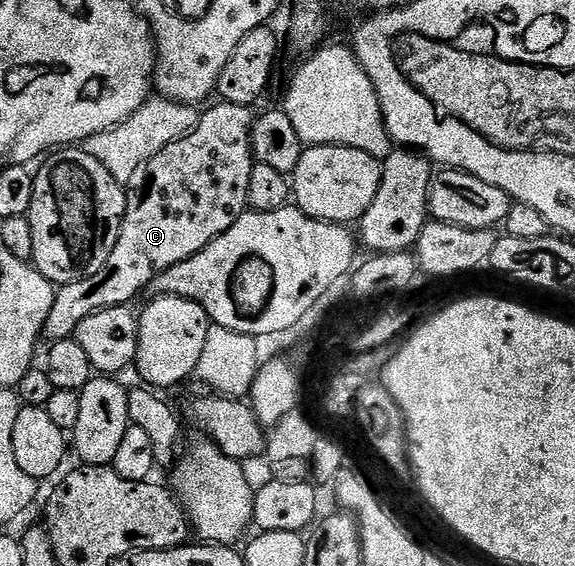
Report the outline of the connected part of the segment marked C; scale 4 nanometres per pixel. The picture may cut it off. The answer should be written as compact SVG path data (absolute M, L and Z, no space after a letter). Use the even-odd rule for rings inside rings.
M216 102L209 112L201 115L198 126L186 138L174 142L162 154L150 158L138 174L134 174L134 182L127 189L128 205L124 211L124 221L120 227L120 237L106 258L106 266L98 270L90 278L80 284L65 284L57 291L54 306L50 308L50 318L46 318L44 336L49 341L66 340L75 337L78 322L90 318L90 314L101 312L107 308L122 308L131 305L132 299L140 291L151 289L156 276L170 266L178 266L178 262L186 262L194 254L198 254L210 242L214 242L248 208L248 191L250 190L250 170L254 163L252 154L252 126L254 112L252 108Z

